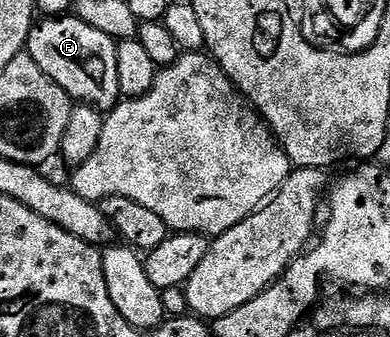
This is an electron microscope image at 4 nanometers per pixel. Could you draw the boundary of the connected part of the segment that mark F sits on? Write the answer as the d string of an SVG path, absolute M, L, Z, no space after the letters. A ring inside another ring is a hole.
M48 16L33 25L26 52L62 88L68 97L80 104L95 106L101 112L111 111L121 101L120 84L118 82L118 45L117 39L106 36L106 32L98 32L98 28L90 28L81 18L75 16Z

